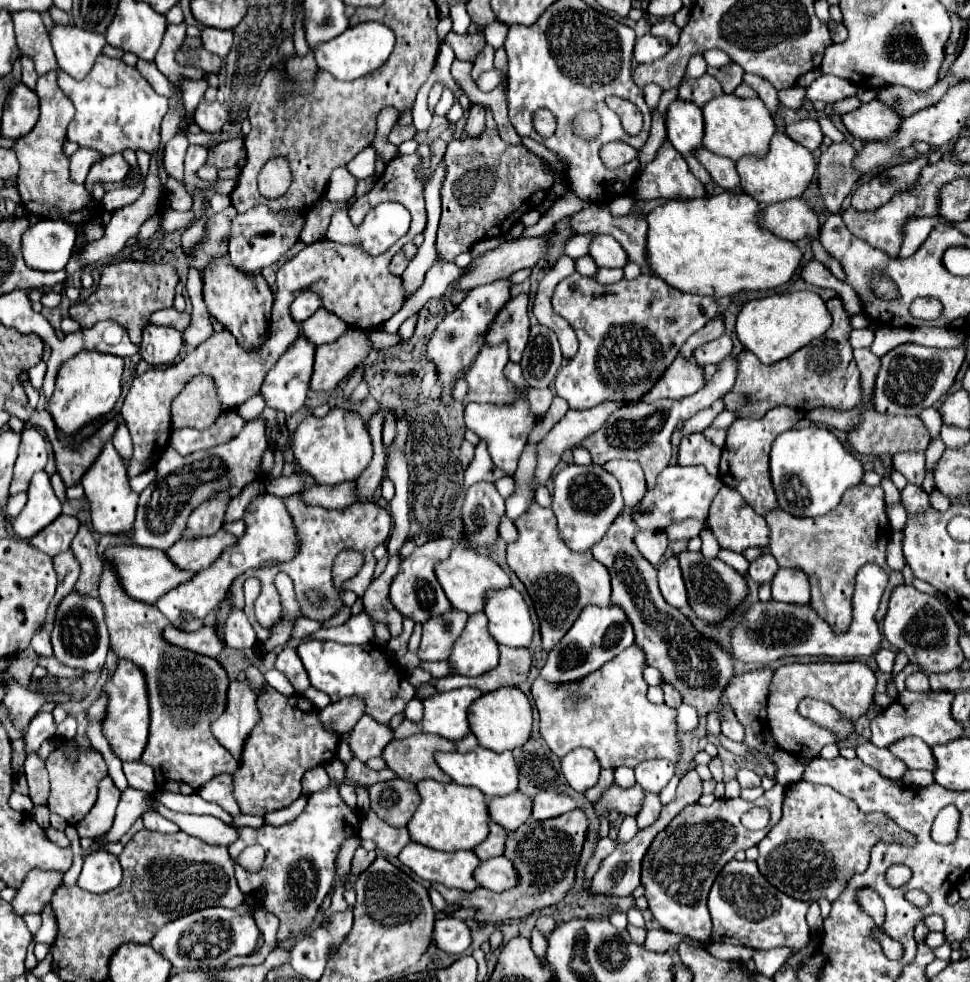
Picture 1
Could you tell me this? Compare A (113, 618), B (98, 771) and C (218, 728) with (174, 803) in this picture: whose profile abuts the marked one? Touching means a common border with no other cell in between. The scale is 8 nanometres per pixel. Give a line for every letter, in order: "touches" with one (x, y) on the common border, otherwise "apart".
A: touches (176, 792)
B: apart
C: apart

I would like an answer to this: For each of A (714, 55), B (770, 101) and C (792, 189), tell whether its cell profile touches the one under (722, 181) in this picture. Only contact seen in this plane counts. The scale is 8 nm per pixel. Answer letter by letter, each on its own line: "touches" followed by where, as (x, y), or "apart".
A: apart
B: apart
C: touches (737, 174)

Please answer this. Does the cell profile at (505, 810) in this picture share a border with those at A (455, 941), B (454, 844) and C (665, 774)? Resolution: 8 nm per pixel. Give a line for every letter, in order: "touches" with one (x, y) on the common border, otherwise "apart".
A: apart
B: touches (488, 809)
C: apart

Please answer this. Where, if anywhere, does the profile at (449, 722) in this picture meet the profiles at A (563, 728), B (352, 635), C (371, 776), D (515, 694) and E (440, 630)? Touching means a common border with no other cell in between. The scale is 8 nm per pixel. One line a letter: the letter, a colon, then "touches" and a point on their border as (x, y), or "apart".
A: apart
B: apart
C: apart
D: touches (467, 711)
E: apart

